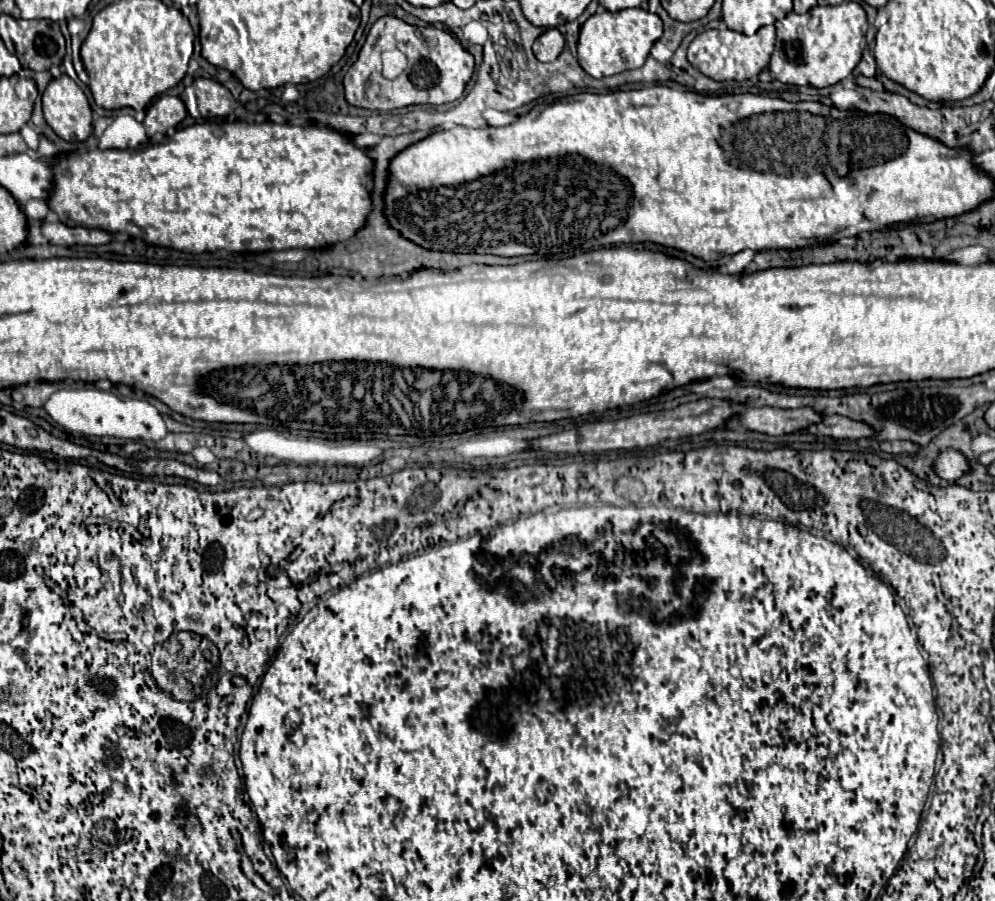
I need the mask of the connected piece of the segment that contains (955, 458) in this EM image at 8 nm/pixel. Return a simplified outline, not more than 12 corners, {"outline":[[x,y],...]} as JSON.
{"outline":[[944,450],[934,464],[940,478],[954,482],[968,470],[966,458]]}

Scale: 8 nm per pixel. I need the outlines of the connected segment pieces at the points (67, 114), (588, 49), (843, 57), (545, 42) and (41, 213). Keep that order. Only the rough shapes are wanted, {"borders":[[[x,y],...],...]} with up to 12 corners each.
{"borders":[[[68,76],[42,94],[48,126],[66,142],[92,134],[92,108]],[[642,8],[592,14],[578,62],[592,76],[640,68],[662,22]],[[858,2],[776,22],[770,72],[790,86],[832,86],[860,62]],[[550,28],[532,50],[540,62],[554,62],[564,50],[564,36]],[[28,200],[22,206],[24,214],[34,220],[48,218],[44,200]]]}

